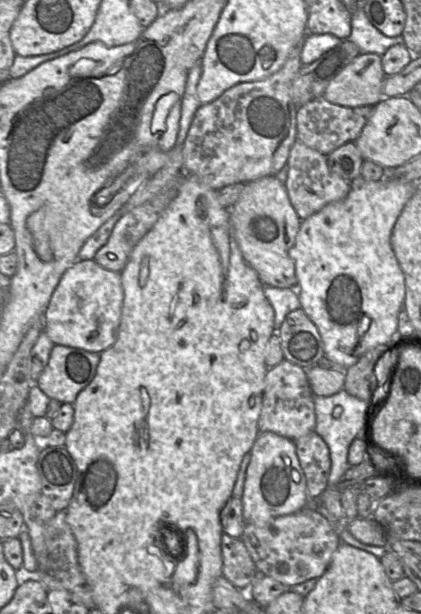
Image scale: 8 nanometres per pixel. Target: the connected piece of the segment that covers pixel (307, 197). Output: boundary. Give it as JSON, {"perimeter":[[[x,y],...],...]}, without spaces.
{"perimeter":[[[296,139],[292,145],[286,164],[288,175],[285,187],[300,219],[309,217],[330,202],[344,199],[350,191],[350,182],[330,170],[327,156],[306,146],[299,139]]]}

